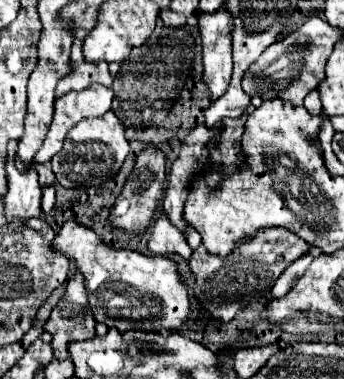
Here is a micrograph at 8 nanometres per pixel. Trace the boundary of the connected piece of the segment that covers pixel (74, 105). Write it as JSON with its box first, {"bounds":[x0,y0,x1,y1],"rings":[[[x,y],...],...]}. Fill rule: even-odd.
{"bounds":[34,84,112,164],"rings":[[[92,84],[84,92],[66,92],[56,98],[54,120],[42,148],[34,156],[34,164],[46,164],[62,148],[64,136],[84,118],[100,118],[110,110],[112,90],[102,84]]]}

